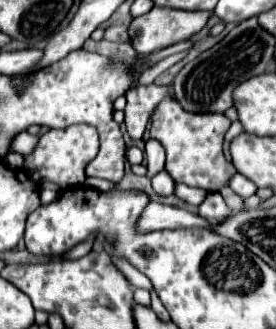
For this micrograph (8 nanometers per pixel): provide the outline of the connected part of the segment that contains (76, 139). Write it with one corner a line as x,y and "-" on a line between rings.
74,125
66,129
50,129
48,133
40,135
38,147
26,157
24,167
34,175
34,179
52,181
60,187
72,187
72,185
82,185
86,181
84,177
84,167
94,155
98,153
98,131
90,125

